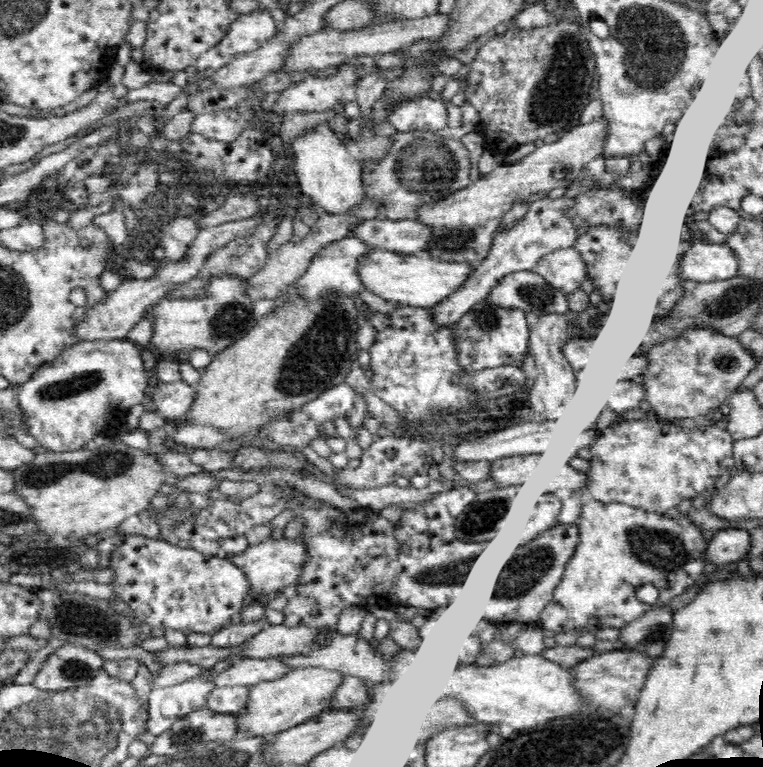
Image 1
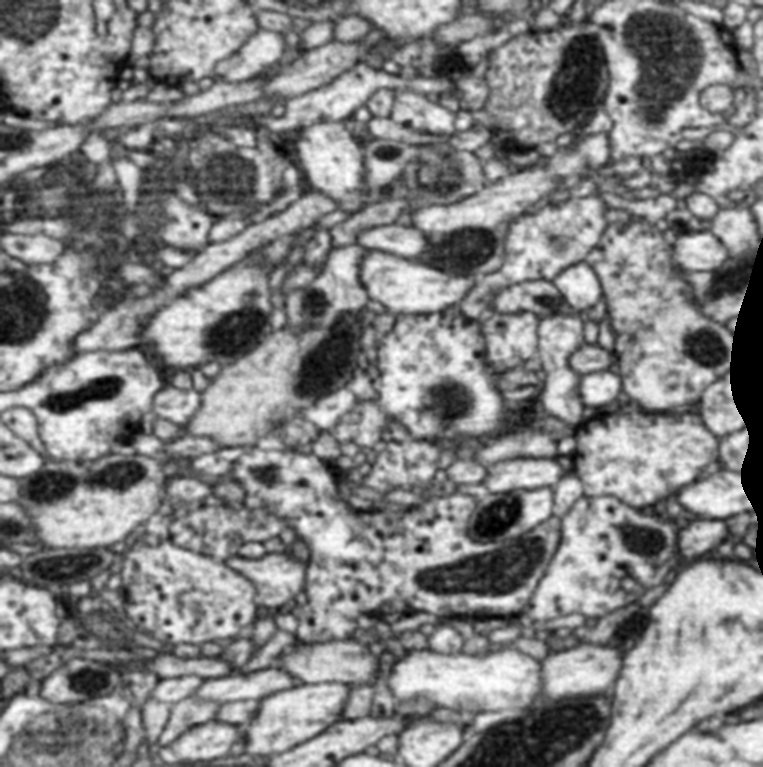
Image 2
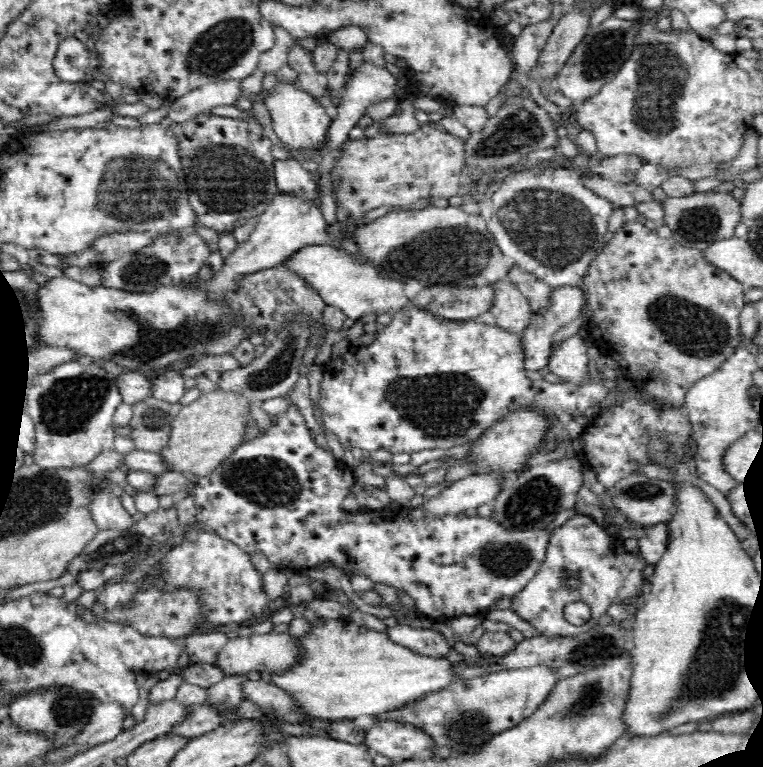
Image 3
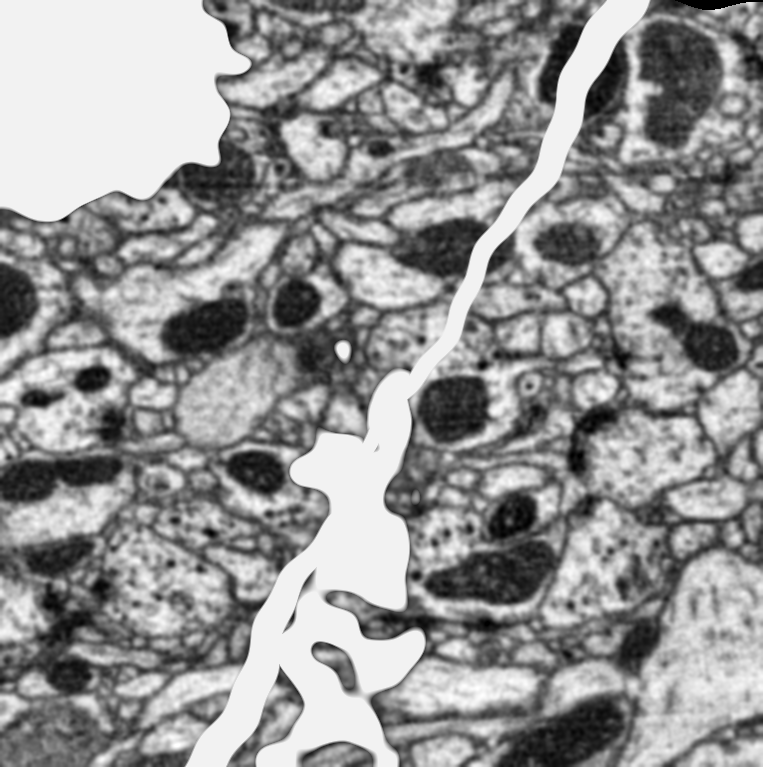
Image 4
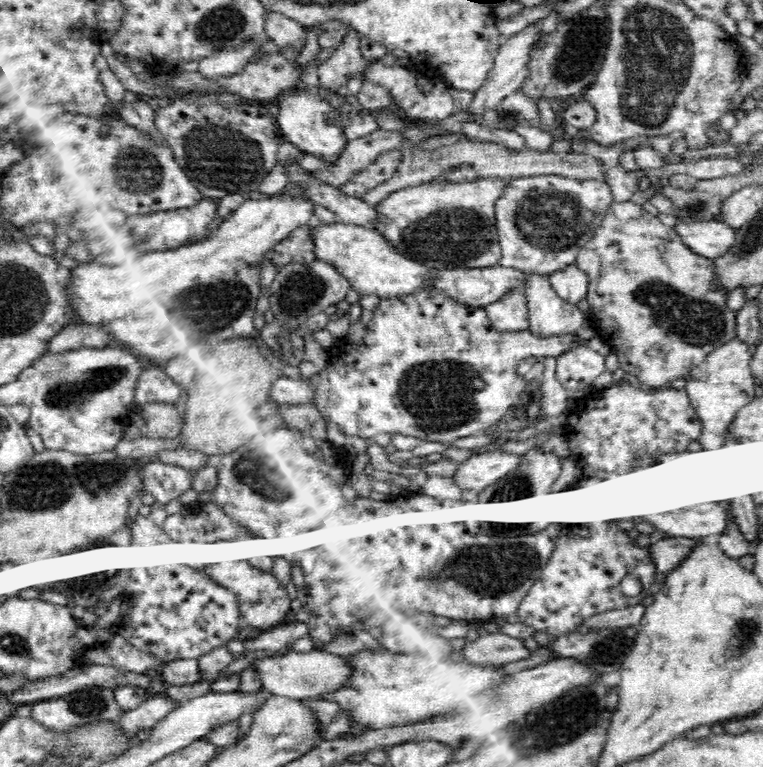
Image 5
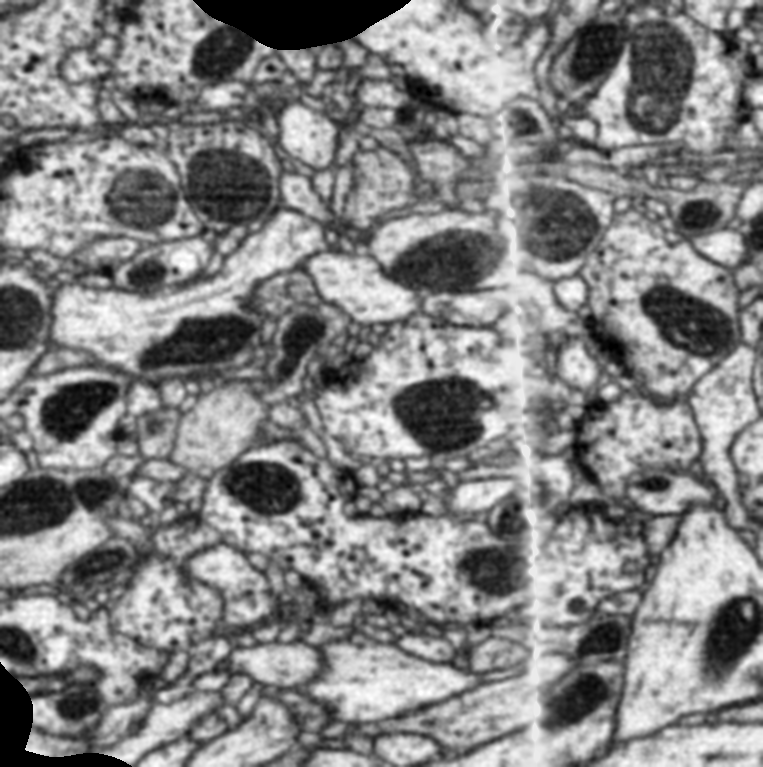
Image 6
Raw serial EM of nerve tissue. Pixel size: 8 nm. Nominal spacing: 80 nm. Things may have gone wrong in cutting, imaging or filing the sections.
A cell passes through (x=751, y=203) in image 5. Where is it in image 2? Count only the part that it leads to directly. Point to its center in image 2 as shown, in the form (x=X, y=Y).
(x=737, y=227)

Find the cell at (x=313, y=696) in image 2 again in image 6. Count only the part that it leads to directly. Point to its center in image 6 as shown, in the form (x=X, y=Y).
(x=270, y=731)

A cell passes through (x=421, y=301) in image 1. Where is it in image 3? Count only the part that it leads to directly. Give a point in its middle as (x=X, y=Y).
(x=351, y=285)

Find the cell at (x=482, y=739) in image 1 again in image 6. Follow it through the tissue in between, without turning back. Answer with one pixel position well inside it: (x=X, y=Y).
(x=403, y=751)

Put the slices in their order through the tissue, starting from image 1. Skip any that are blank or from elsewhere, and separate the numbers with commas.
1, 2, 4, 5, 6, 3

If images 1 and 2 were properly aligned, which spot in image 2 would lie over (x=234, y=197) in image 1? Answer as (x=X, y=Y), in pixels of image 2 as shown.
(x=250, y=205)

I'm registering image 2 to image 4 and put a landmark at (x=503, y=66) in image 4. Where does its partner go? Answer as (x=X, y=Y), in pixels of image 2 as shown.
(x=513, y=71)

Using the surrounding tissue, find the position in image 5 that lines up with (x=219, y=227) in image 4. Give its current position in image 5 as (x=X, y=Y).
(x=226, y=211)

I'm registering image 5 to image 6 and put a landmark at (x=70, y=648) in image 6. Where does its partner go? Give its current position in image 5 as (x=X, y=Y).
(x=75, y=655)

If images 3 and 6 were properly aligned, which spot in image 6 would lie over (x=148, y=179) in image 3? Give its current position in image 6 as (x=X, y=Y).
(x=148, y=186)

